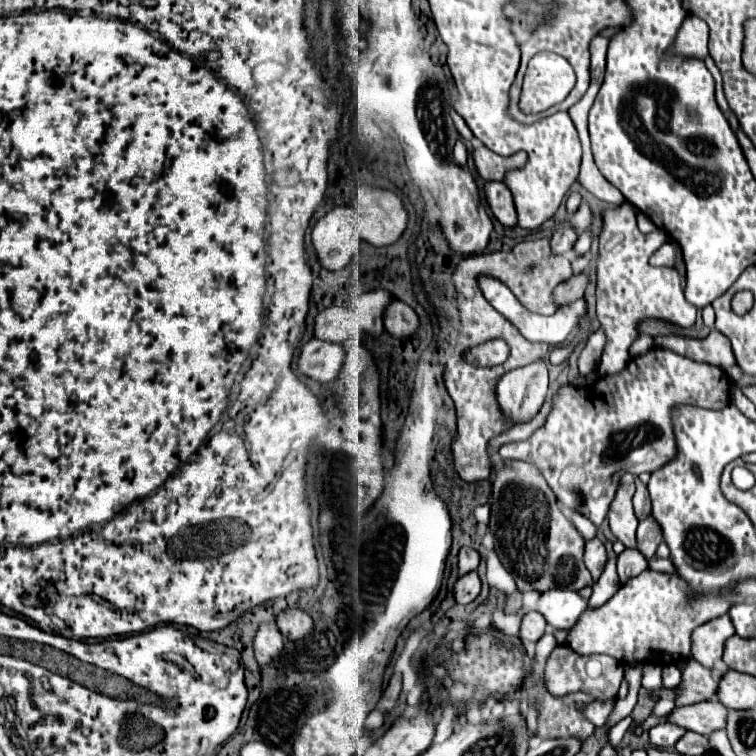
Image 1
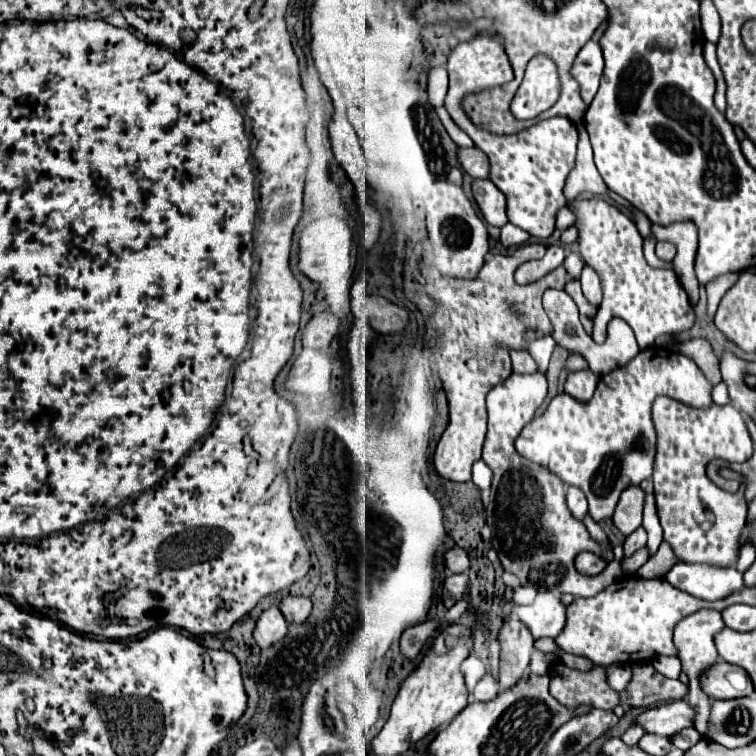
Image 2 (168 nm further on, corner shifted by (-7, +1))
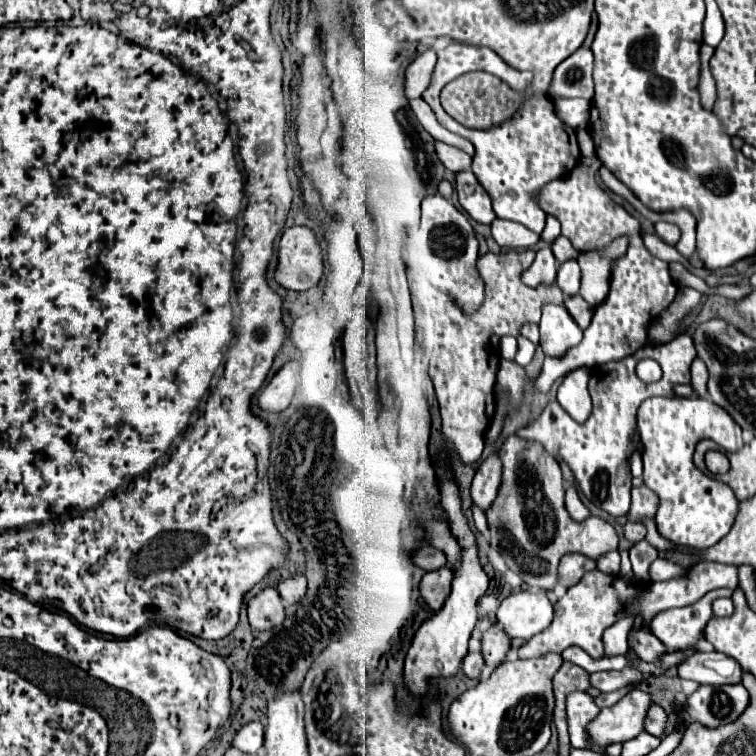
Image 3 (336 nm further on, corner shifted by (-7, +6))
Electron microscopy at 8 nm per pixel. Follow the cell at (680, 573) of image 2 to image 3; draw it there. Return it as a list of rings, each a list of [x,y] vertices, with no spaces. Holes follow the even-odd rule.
[[[657,558],[649,566],[649,578],[653,582],[657,582],[657,580],[669,580],[669,578],[675,578],[675,576],[681,576],[681,574],[685,574],[685,568],[681,568],[677,564],[671,564],[667,560],[661,560],[661,558]]]

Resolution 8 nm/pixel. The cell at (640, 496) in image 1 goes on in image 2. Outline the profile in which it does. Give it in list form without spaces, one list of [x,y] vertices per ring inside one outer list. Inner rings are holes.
[[[643,527],[635,529],[635,531],[625,539],[625,545],[623,545],[623,549],[625,549],[625,559],[627,559],[629,555],[633,555],[637,549],[645,547],[645,543],[647,543],[647,531],[645,531]]]

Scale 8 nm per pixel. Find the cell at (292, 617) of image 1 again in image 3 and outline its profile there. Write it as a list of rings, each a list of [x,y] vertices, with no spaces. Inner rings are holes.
[[[295,574],[287,580],[281,580],[279,586],[277,586],[281,598],[287,602],[287,604],[297,604],[305,592],[307,592],[307,580],[303,574]]]

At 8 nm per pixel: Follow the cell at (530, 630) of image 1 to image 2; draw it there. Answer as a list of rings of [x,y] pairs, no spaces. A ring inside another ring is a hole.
[[[511,617],[505,627],[499,633],[501,641],[501,679],[499,679],[499,689],[505,691],[513,687],[525,667],[529,665],[531,653],[533,653],[533,635],[529,635],[529,629],[525,623],[519,623],[517,617]]]

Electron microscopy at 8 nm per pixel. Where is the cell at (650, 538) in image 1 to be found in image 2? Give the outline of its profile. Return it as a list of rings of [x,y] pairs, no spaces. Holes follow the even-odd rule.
[[[647,547],[639,549],[639,551],[633,553],[629,559],[623,559],[623,561],[621,561],[621,565],[623,565],[623,573],[625,573],[625,571],[635,573],[647,559],[649,559],[649,549],[647,549]]]

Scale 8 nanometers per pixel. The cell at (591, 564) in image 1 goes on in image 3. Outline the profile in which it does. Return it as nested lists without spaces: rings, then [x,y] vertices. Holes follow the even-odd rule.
[[[567,554],[565,558],[561,558],[561,566],[559,566],[559,584],[563,588],[573,586],[581,574],[585,574],[587,570],[593,570],[595,562],[587,556],[581,554]]]

